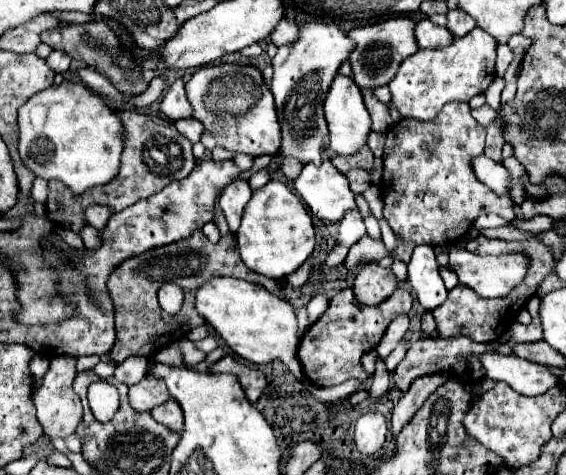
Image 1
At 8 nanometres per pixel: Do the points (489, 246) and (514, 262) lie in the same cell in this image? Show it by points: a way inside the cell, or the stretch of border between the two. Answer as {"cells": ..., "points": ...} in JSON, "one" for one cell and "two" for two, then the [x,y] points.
{"cells":"two","points":[[497,298],[506,297],[512,288],[523,282],[528,269],[528,257],[523,255],[523,253],[482,256],[471,253],[465,248]]}

